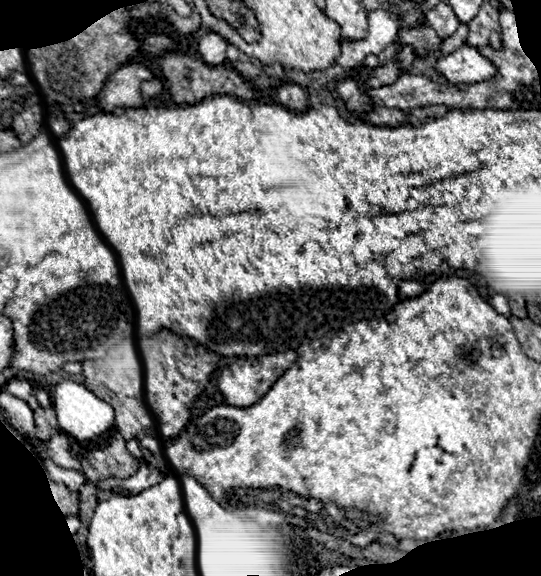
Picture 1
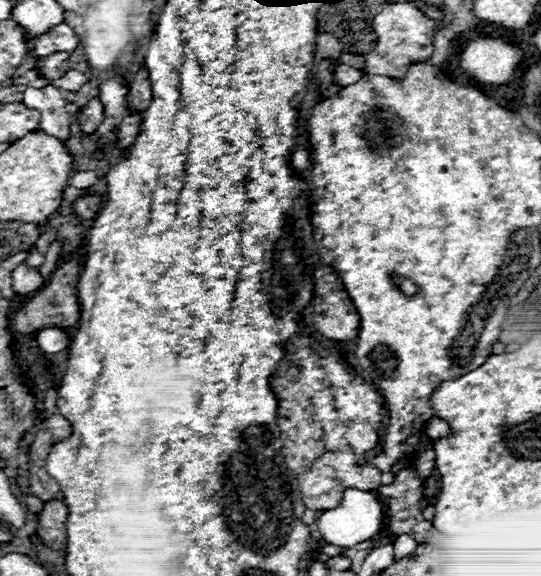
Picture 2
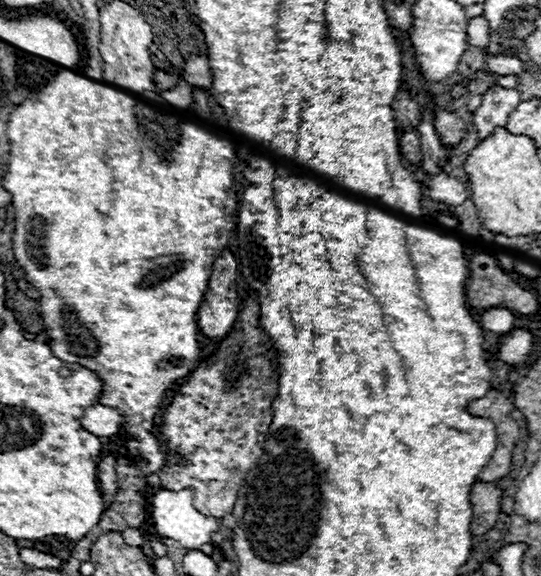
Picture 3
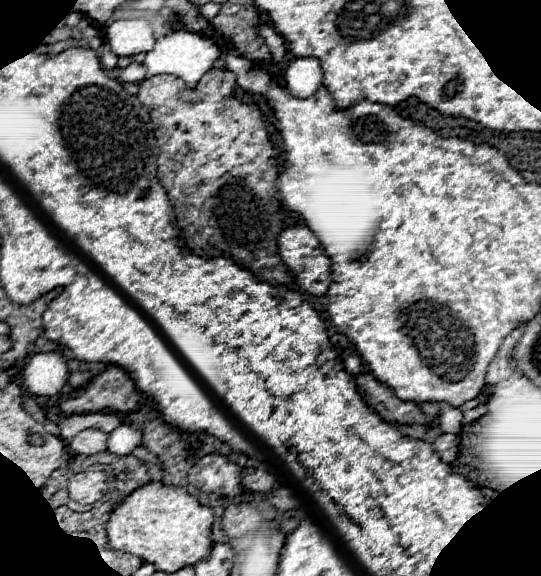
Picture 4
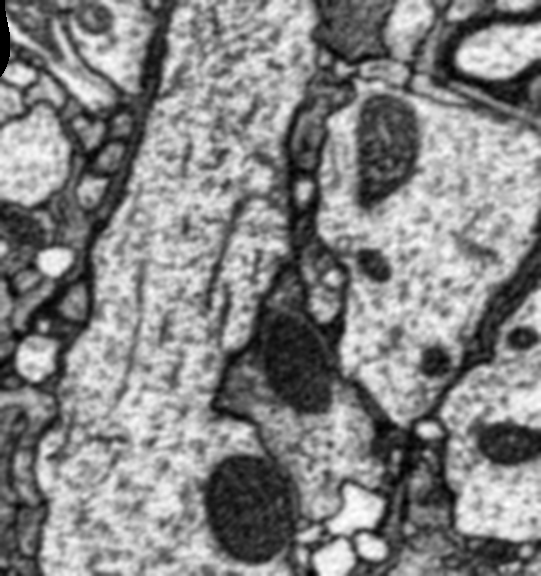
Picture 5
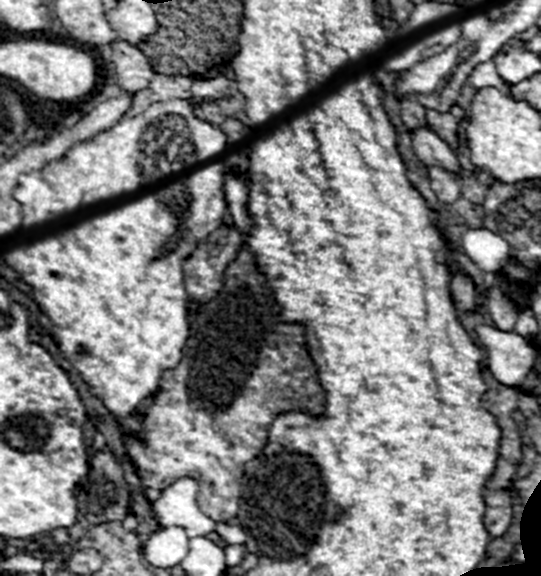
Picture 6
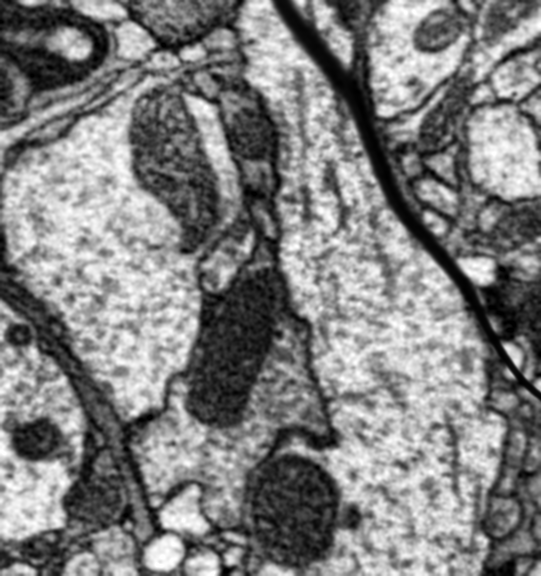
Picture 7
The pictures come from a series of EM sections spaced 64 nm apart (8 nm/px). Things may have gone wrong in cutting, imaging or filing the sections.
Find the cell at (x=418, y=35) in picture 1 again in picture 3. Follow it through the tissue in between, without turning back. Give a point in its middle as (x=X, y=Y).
(x=501, y=65)

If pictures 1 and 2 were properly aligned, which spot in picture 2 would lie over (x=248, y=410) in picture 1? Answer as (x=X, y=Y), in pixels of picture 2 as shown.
(x=369, y=325)

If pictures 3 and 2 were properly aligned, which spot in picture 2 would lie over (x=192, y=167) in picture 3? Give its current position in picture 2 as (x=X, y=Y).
(x=355, y=180)

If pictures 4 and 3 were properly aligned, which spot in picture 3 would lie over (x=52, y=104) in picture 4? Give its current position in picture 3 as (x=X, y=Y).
(x=301, y=570)

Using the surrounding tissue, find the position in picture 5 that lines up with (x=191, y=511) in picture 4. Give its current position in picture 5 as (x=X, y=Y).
(x=61, y=163)

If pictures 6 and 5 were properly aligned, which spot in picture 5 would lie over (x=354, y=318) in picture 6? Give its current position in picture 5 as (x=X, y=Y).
(x=176, y=338)

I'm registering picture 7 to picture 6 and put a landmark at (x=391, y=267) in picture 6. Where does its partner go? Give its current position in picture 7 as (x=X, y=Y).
(x=404, y=272)

